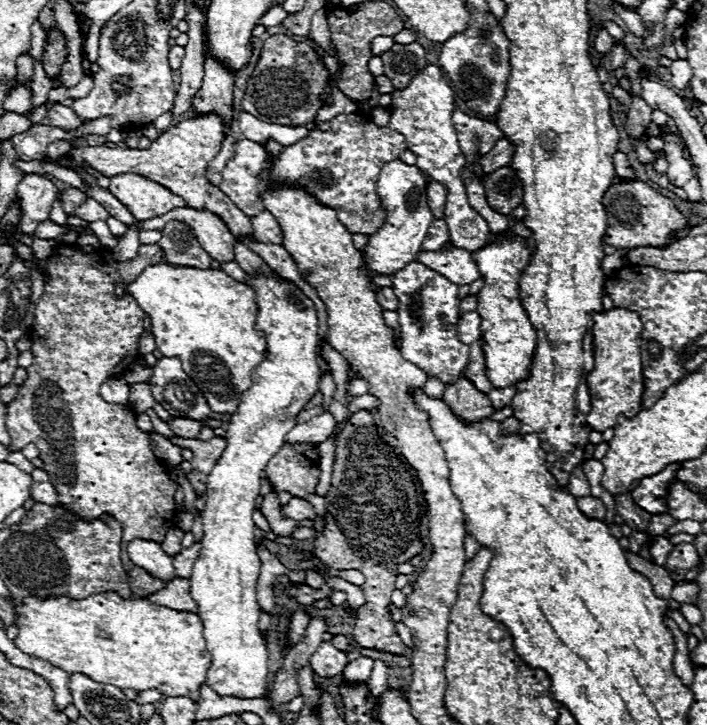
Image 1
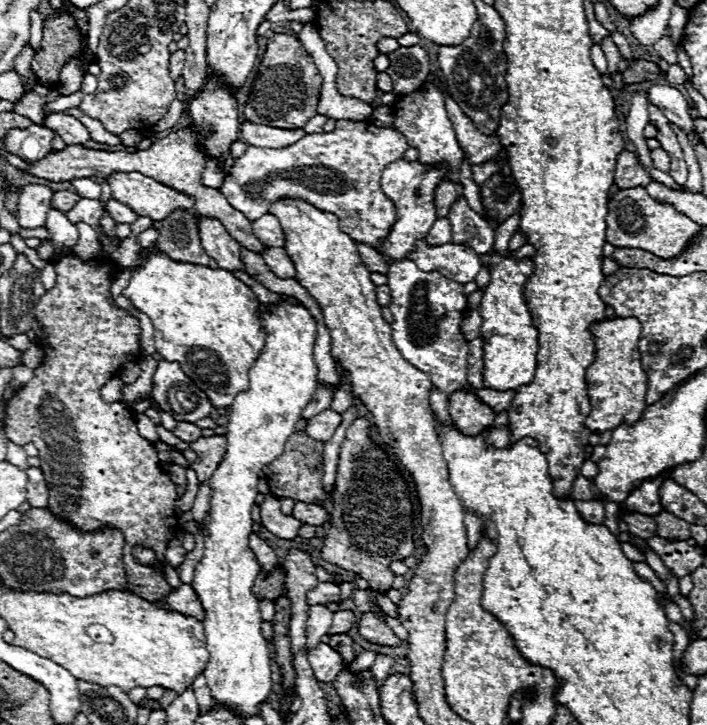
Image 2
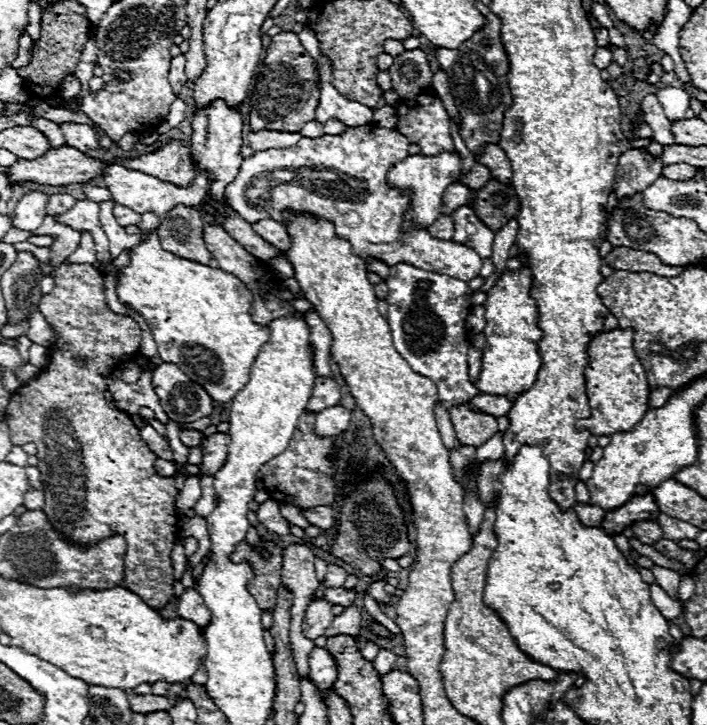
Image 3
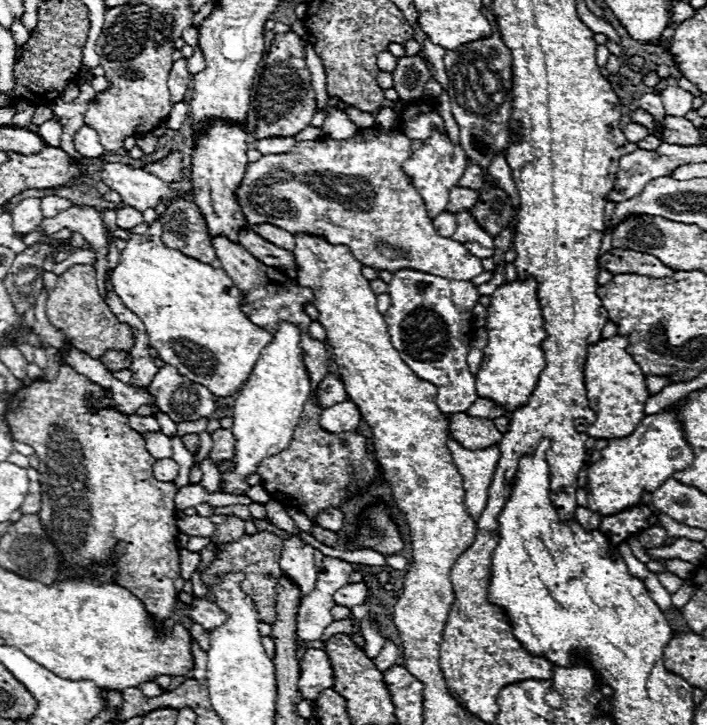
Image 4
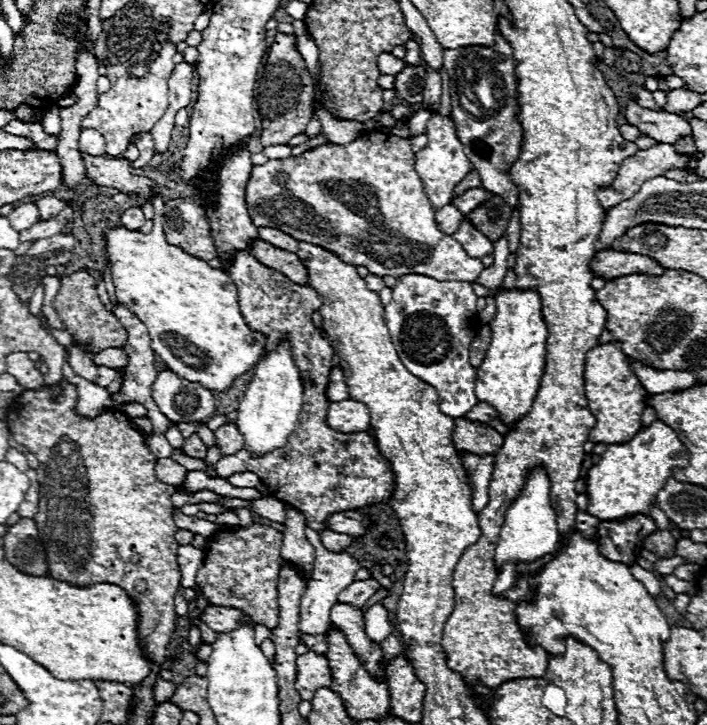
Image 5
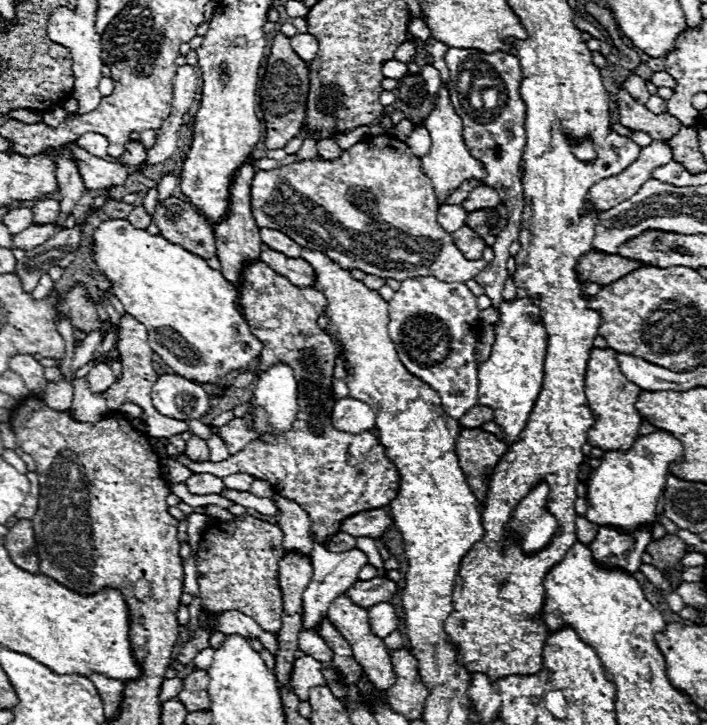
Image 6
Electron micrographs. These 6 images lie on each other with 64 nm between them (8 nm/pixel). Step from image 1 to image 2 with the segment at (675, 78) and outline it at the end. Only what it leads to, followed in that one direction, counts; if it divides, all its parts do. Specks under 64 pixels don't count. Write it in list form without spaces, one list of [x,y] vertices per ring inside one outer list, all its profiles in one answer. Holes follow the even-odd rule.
[[[674,64],[674,66],[670,66],[670,72],[666,74],[664,80],[670,82],[672,86],[682,86],[686,82],[686,70],[680,64]]]

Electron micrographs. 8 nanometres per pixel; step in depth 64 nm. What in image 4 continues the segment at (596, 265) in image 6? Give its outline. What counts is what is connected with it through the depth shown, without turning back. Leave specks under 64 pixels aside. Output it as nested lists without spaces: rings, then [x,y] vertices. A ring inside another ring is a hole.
[[[612,248],[610,252],[602,254],[598,258],[598,266],[606,268],[612,274],[644,274],[644,276],[654,276],[654,278],[664,278],[674,274],[672,268],[666,268],[656,256],[644,254],[644,252],[630,252],[622,248]]]

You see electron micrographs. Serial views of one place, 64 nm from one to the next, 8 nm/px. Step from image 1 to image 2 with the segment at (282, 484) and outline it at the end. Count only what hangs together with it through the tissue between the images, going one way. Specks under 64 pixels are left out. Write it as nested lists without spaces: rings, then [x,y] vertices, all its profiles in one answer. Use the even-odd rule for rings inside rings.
[[[306,420],[298,422],[298,430],[286,442],[282,456],[278,456],[278,460],[272,460],[270,464],[266,464],[264,474],[266,474],[270,492],[274,496],[288,496],[292,500],[302,500],[302,502],[316,502],[316,500],[328,502],[330,494],[324,494],[324,490],[322,490],[322,474],[324,474],[322,472],[322,446],[324,446],[324,442],[316,442],[316,440],[308,438],[306,434],[302,434],[306,424],[308,424]]]

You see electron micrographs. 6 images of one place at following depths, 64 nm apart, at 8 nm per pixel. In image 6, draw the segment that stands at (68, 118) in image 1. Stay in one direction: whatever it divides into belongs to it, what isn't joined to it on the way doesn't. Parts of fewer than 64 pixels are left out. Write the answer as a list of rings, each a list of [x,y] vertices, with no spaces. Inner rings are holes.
[[[86,132],[76,140],[76,144],[80,148],[86,148],[86,152],[90,152],[90,154],[94,154],[98,158],[106,158],[108,156],[108,140],[102,134]]]

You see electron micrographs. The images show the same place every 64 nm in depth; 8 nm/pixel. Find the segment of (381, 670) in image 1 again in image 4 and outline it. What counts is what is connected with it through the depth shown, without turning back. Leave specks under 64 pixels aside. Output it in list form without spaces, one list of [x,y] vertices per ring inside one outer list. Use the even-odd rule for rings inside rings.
[[[386,642],[384,648],[380,650],[380,654],[374,658],[374,666],[376,666],[380,672],[384,672],[384,670],[388,670],[388,668],[394,666],[394,662],[398,660],[398,656],[400,656],[398,646],[394,646],[392,642]]]

